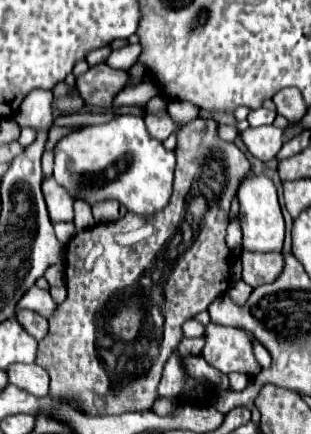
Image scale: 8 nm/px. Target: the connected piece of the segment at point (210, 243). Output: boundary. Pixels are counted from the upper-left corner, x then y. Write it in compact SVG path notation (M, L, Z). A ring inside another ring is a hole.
M158 111L158 113L146 113L144 117L146 129L150 133L150 137L164 141L168 139L168 135L176 133L176 171L174 171L174 191L172 197L168 201L168 205L162 211L156 211L154 215L136 215L132 211L128 211L122 219L112 221L112 223L98 223L92 229L80 231L76 233L68 243L66 243L66 251L64 251L64 273L66 273L66 289L68 295L66 299L56 307L56 311L50 315L48 323L48 335L38 343L38 353L36 353L36 365L44 367L46 373L50 375L50 395L58 397L58 399L74 399L78 401L78 407L88 413L88 415L120 415L120 413L128 413L128 411L148 411L152 407L152 403L158 397L158 383L160 383L160 375L162 375L162 367L168 361L168 357L172 353L176 353L176 347L182 339L182 323L192 319L194 315L198 315L200 311L206 311L206 307L212 303L212 299L216 299L216 295L220 295L222 291L226 291L230 287L230 251L226 247L226 227L228 227L228 211L230 211L230 203L238 191L238 185L244 181L246 173L250 171L250 161L246 159L246 155L228 141L222 141L218 137L218 123L214 119L202 119L196 117L194 121L186 123L184 127L178 127L174 123L174 119L168 115L168 111ZM142 277L158 277L158 283L164 283L160 291L160 297L150 299L150 295L146 295L146 299L136 295L136 289L144 291L144 287L140 287L138 283L142 283Z

